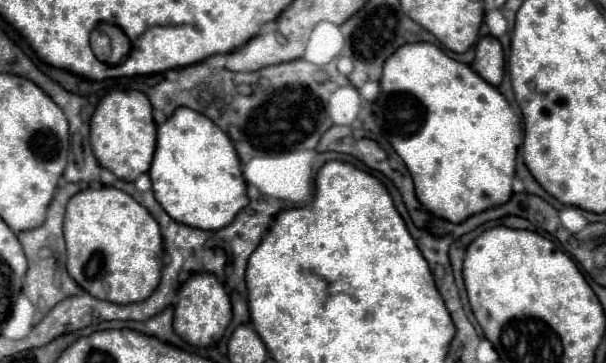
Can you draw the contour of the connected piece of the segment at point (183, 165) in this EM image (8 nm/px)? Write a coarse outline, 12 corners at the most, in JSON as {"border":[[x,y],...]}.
{"border":[[209,117],[157,127],[155,199],[217,231],[249,203],[241,161]]}

